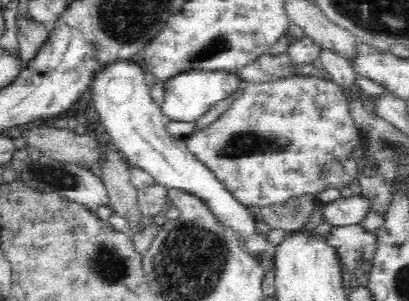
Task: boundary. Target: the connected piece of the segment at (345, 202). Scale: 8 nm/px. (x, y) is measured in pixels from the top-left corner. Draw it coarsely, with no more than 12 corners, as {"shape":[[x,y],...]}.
{"shape":[[352,194],[322,207],[332,226],[362,223],[372,199]]}

